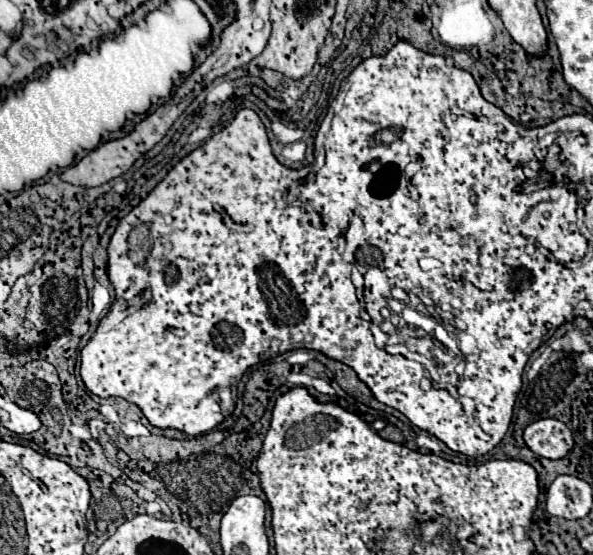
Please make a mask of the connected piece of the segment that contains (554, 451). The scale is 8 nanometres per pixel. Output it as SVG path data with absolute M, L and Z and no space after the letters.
M543 418L527 426L523 440L535 454L549 460L565 458L573 448L571 430L555 418Z

